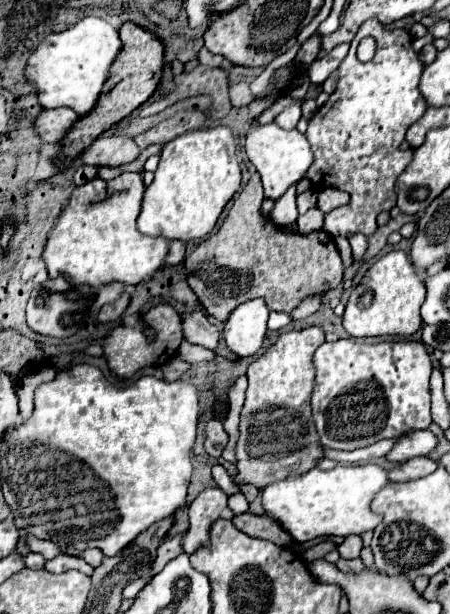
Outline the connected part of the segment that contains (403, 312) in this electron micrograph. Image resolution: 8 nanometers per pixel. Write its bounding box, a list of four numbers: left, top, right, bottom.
[343,250,427,338]

